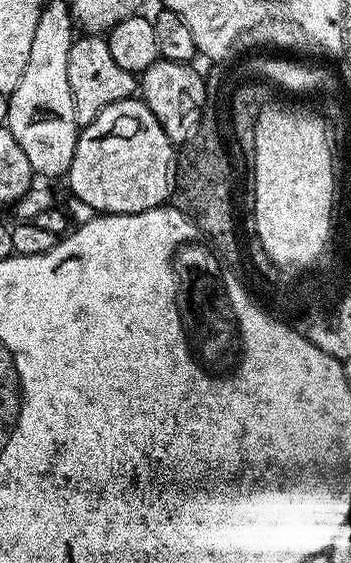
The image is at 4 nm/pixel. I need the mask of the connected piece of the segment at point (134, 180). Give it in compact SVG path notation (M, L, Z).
M140 97L132 99L124 99L123 101L115 101L115 105L107 105L107 109L103 109L103 113L99 113L99 117L95 117L95 121L91 121L91 125L80 128L77 144L75 145L75 157L71 157L71 165L67 172L67 180L69 179L69 187L73 190L73 195L81 203L86 203L93 213L132 213L135 211L146 211L147 209L155 209L162 206L166 202L165 199L169 195L169 190L175 187L175 144L167 137L167 133L163 133L163 125L159 125L159 121L155 117L155 113L151 113L151 109L145 100Z

